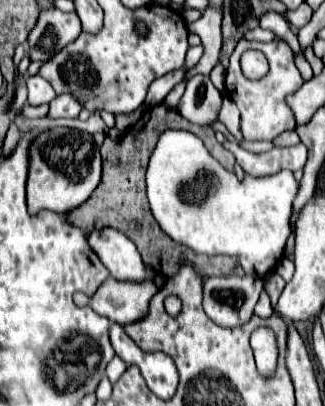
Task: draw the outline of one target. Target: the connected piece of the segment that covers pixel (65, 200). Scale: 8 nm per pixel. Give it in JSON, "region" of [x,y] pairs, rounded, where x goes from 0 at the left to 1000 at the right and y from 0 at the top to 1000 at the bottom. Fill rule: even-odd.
{"region":[[[209,313],[129,323],[92,362],[92,426],[86,426],[86,510],[92,525],[154,515],[185,530],[258,500],[308,451],[314,392],[289,342],[271,328]],[[185,392],[185,421],[178,421]]]}

